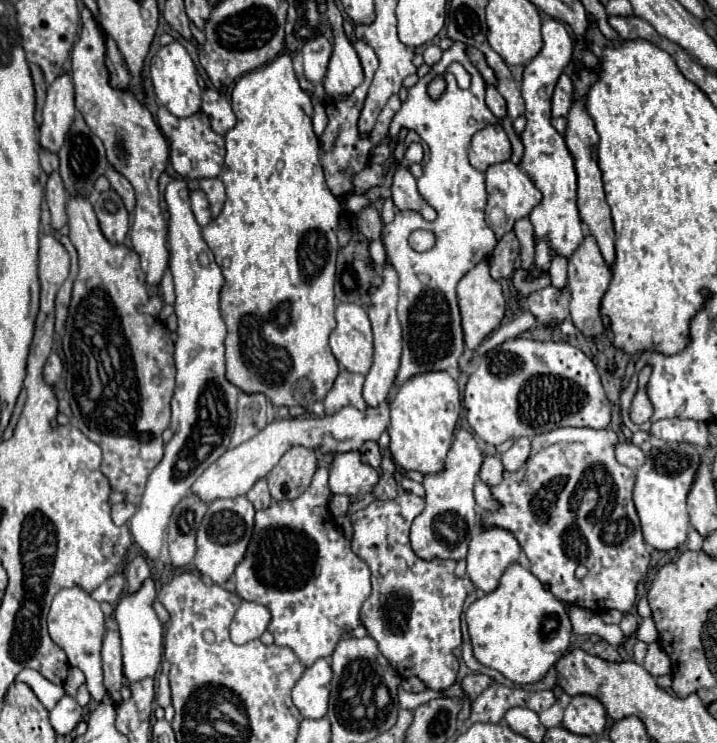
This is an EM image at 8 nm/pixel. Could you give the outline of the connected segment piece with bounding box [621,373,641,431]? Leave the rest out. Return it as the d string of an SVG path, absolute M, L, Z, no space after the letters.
M633 373L633 377L631 377L629 385L627 385L627 387L621 391L621 417L623 417L625 425L627 425L631 431L637 431L637 429L641 429L641 425L635 425L635 423L631 423L631 419L629 419L629 405L631 405L631 401L633 401L635 389L637 389L637 373Z

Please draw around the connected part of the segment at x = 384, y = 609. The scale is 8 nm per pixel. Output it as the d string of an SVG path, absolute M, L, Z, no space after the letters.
M399 493L397 499L391 499L391 501L375 499L365 509L351 515L353 531L355 531L351 549L357 557L361 557L369 565L371 583L373 583L373 591L365 599L361 613L359 613L361 625L379 643L381 653L395 669L399 669L397 673L403 679L415 675L429 689L441 691L441 689L453 685L457 679L459 661L453 655L453 649L463 643L463 639L461 639L463 603L465 603L465 597L475 589L475 585L469 577L455 577L457 561L451 561L451 559L449 561L441 561L441 559L425 561L415 555L415 551L409 545L409 527L411 527L413 519L419 513L423 513L423 509L425 509L425 501L413 493L409 493L409 495Z

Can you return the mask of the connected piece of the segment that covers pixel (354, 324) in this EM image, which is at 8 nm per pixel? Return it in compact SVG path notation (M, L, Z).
M355 303L337 305L337 327L331 333L331 351L351 373L367 375L373 359L373 335L365 309Z

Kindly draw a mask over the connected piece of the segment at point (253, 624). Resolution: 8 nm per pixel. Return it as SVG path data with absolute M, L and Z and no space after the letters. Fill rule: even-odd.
M243 601L231 623L231 641L237 645L245 645L253 639L259 639L267 629L269 619L271 615L267 607Z

